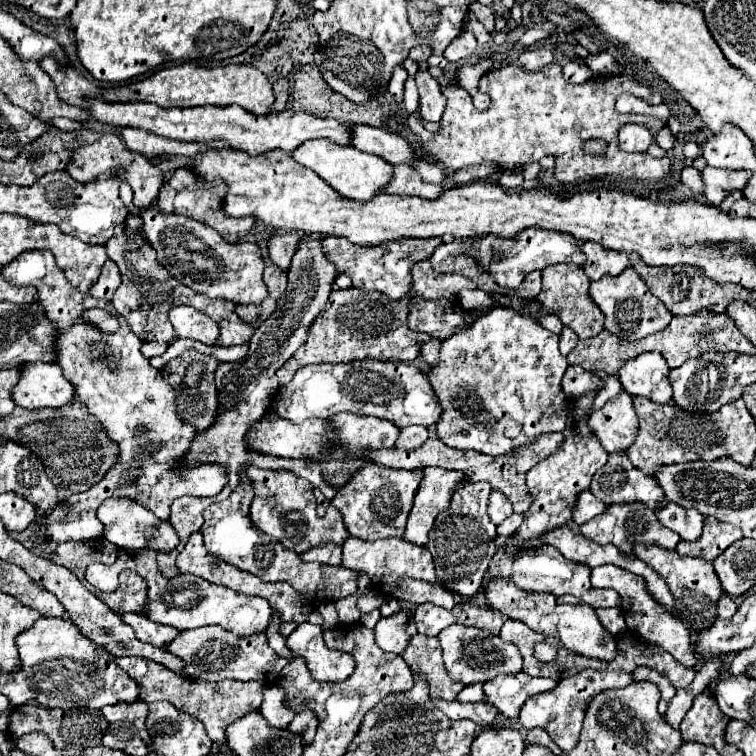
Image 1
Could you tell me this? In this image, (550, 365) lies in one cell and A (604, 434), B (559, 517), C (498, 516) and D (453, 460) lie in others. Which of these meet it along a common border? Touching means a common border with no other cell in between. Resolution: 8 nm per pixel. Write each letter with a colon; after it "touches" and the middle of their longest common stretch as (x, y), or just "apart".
A: apart
B: touches (566, 416)
C: apart
D: touches (495, 455)

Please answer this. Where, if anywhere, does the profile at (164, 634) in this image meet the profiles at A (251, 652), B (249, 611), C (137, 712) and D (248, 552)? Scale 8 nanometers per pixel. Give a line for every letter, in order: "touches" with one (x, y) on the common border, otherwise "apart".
A: touches (173, 639)
B: touches (159, 623)
C: apart
D: apart

